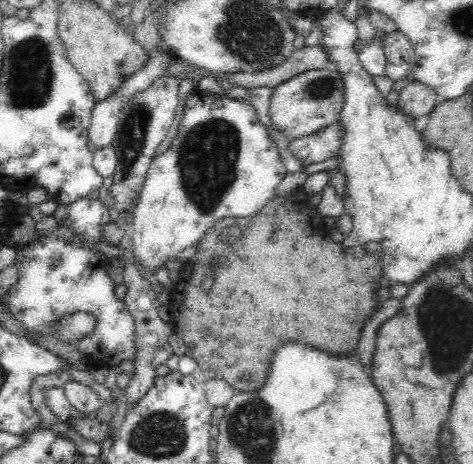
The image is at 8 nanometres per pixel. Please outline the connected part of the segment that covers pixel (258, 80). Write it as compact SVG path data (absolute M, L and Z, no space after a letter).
M321 44L306 46L295 51L282 64L260 70L258 72L236 72L236 74L222 73L233 86L240 86L248 90L262 86L276 88L280 83L290 80L294 76L308 69L324 68L330 62L328 53Z

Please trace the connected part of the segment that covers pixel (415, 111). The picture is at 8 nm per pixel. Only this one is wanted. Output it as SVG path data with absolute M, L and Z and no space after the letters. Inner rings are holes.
M412 81L412 84L408 84L399 93L400 99L397 106L400 113L412 117L414 121L430 115L437 106L437 95L434 90L418 81Z

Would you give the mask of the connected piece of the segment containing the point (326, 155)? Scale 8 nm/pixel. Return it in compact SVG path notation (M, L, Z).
M341 122L325 127L314 134L291 139L289 149L301 164L321 163L338 156L344 140Z

